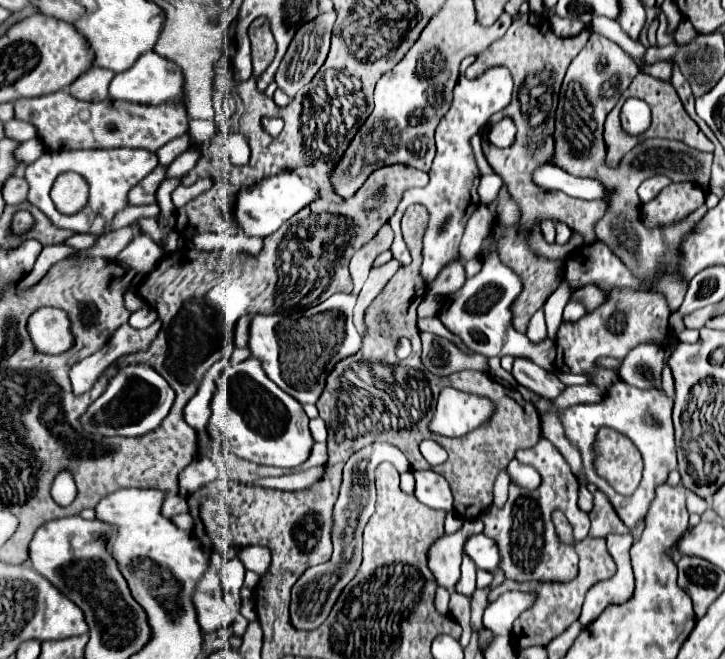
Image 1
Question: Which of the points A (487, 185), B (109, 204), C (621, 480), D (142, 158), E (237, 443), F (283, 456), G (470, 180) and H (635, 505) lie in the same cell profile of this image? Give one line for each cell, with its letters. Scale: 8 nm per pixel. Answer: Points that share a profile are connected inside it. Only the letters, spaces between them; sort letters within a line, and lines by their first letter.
A
B D
C
E F
G
H

